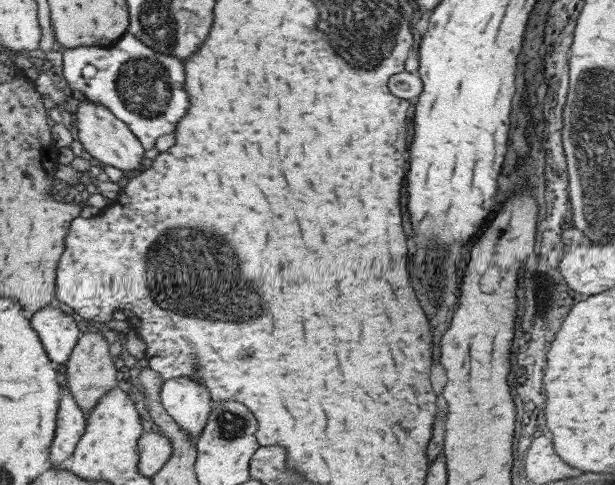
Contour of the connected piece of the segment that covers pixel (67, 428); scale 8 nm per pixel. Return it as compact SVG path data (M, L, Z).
M61 365L63 380L61 383L62 397L60 407L58 409L58 431L53 437L53 446L50 447L50 463L52 469L59 469L60 463L69 457L73 457L73 453L80 443L80 437L85 431L85 415L81 408L70 395L69 389L65 384L64 365Z

